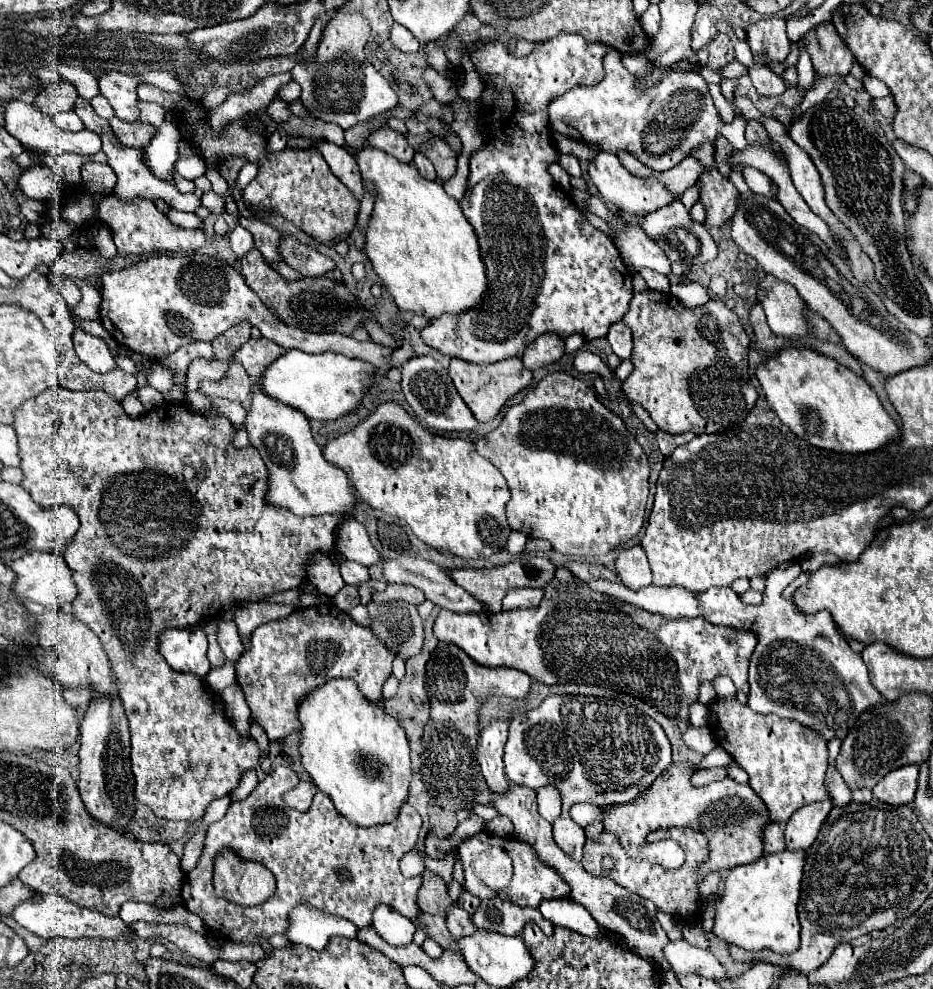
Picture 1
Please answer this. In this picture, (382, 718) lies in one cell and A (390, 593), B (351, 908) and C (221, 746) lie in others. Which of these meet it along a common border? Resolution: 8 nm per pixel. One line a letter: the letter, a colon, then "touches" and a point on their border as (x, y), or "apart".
A: apart
B: touches (354, 822)
C: apart

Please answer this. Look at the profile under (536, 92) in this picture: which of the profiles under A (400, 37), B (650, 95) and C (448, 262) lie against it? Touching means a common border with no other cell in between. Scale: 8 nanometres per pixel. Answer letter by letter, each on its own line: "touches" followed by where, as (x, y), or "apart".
A: apart
B: touches (603, 75)
C: touches (481, 260)

